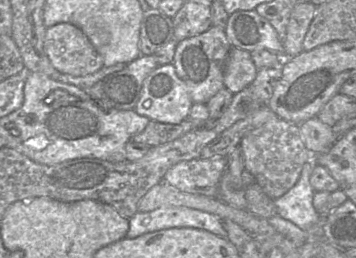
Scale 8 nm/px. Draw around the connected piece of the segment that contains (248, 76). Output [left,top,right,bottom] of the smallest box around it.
[224,47,257,94]

